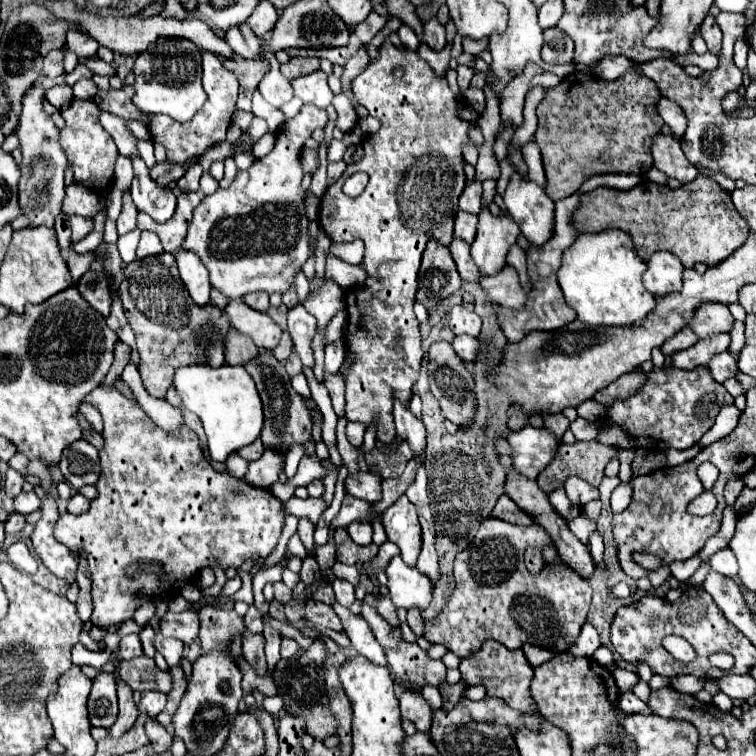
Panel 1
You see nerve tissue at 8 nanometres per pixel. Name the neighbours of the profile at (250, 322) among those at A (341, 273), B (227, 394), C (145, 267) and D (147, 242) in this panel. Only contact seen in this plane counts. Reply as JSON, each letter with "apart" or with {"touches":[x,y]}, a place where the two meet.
{"A":"apart","B":"apart","C":{"touches":[227,318]},"D":"apart"}

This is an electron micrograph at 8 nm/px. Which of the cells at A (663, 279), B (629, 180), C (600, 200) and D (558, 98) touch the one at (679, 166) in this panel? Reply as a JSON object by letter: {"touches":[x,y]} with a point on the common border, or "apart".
{"A":"apart","B":"apart","C":{"touches":[691,181]},"D":{"touches":[650,148]}}

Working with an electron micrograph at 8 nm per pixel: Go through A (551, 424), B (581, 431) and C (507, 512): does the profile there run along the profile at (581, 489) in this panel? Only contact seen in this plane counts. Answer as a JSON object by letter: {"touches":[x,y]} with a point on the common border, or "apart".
{"A":"apart","B":"apart","C":"apart"}

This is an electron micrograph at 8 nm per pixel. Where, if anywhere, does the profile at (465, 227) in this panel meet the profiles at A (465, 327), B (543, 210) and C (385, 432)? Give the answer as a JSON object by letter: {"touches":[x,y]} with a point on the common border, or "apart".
{"A":"apart","B":"apart","C":{"touches":[453,222]}}

